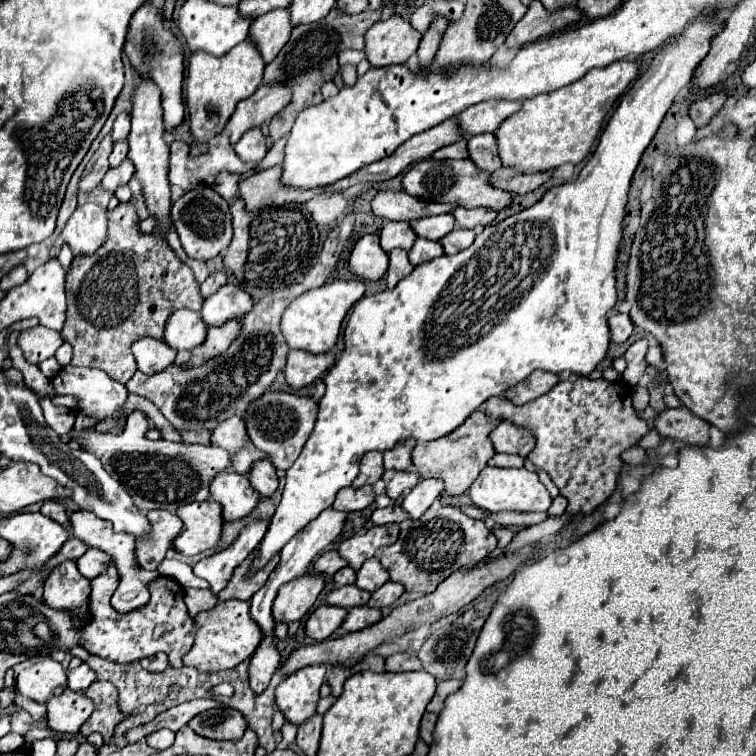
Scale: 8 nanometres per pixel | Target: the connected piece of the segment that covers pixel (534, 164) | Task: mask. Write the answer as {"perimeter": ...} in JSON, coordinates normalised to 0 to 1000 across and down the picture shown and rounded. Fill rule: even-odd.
{"perimeter":[[[821,79],[806,90],[776,95],[769,106],[737,116],[737,122],[721,122],[694,132],[692,143],[673,153],[655,175],[665,217],[681,220],[684,228],[710,228],[737,222],[747,214],[769,214],[782,201],[803,148],[808,148],[816,130],[840,106],[843,95],[843,82]]]}

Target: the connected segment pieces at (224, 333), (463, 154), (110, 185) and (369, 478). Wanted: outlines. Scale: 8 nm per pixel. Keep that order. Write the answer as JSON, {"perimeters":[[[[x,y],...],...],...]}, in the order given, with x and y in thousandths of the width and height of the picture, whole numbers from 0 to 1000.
{"perimeters":[[[[303,423],[295,431],[276,434],[271,455],[255,463],[255,468],[250,474],[250,481],[263,484],[274,474],[282,474],[282,471],[298,466],[298,460],[303,460],[303,455],[308,452],[308,447],[313,447],[313,442],[316,442],[316,423]]],[[[607,185],[597,193],[586,193],[583,198],[578,198],[573,209],[620,209],[618,204],[618,185]]],[[[163,212],[155,222],[144,222],[144,228],[139,230],[139,235],[134,241],[134,249],[152,254],[157,246],[165,246],[173,238],[176,225],[179,225],[176,217],[171,217],[171,212]]],[[[488,598],[480,608],[478,608],[478,624],[470,632],[470,638],[464,640],[467,646],[478,646],[483,640],[496,640],[499,635],[504,635],[509,619],[507,619],[507,601],[504,598]]]]}

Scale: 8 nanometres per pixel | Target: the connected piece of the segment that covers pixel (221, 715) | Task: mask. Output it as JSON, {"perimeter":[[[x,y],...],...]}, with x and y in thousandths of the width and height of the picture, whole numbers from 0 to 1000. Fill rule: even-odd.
{"perimeter":[[[282,937],[261,944],[250,960],[282,979],[316,979],[327,966],[327,952],[311,937]]]}

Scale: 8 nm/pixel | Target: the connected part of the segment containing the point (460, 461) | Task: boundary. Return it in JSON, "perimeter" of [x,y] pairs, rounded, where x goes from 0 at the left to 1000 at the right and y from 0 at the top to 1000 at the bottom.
{"perimeter":[[[631,542],[615,556],[615,561],[602,566],[599,574],[570,585],[552,585],[552,590],[546,593],[546,616],[552,619],[557,632],[583,632],[594,656],[615,653],[655,601],[655,593],[647,582],[652,566],[655,558],[647,558],[644,550],[636,542]]]}

